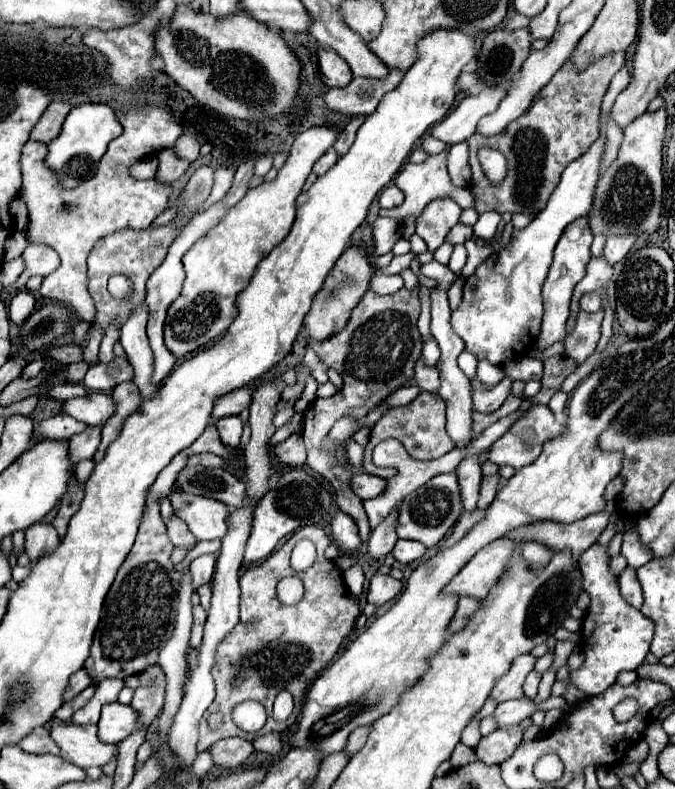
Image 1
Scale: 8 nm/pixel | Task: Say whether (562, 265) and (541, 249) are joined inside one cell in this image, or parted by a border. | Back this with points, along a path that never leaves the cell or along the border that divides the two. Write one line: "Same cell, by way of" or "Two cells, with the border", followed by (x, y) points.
Two cells, with the border (536, 340), (539, 337), (543, 319), (543, 284), (553, 261), (554, 249), (564, 229), (572, 221), (580, 217), (589, 216)

